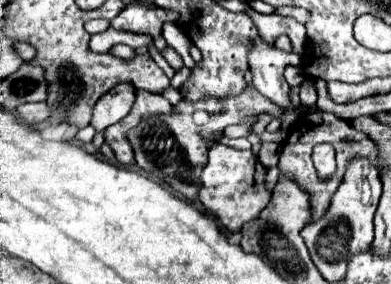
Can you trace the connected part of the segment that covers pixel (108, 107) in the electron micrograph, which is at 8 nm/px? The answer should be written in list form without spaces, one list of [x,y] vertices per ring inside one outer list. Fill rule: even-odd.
[[[118,84],[110,92],[106,92],[94,106],[90,126],[96,132],[106,130],[108,126],[120,122],[134,104],[134,86],[132,84]]]

